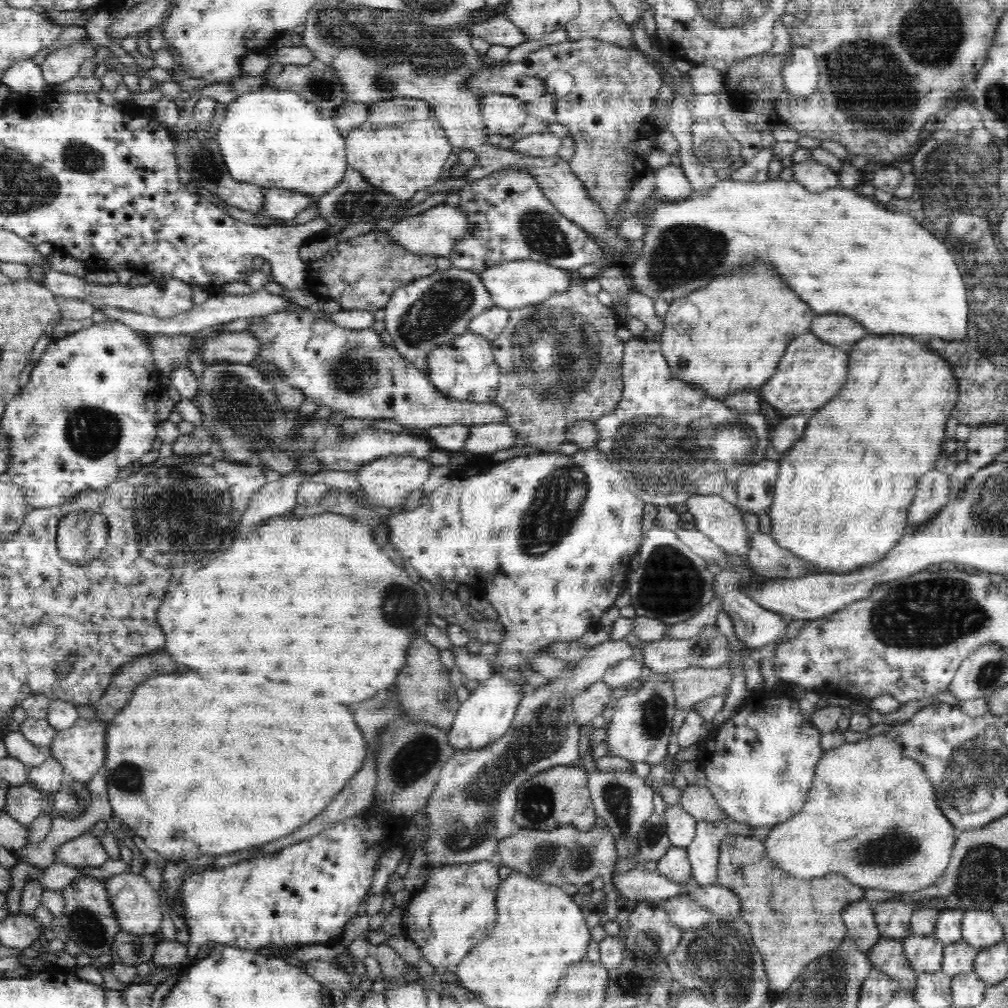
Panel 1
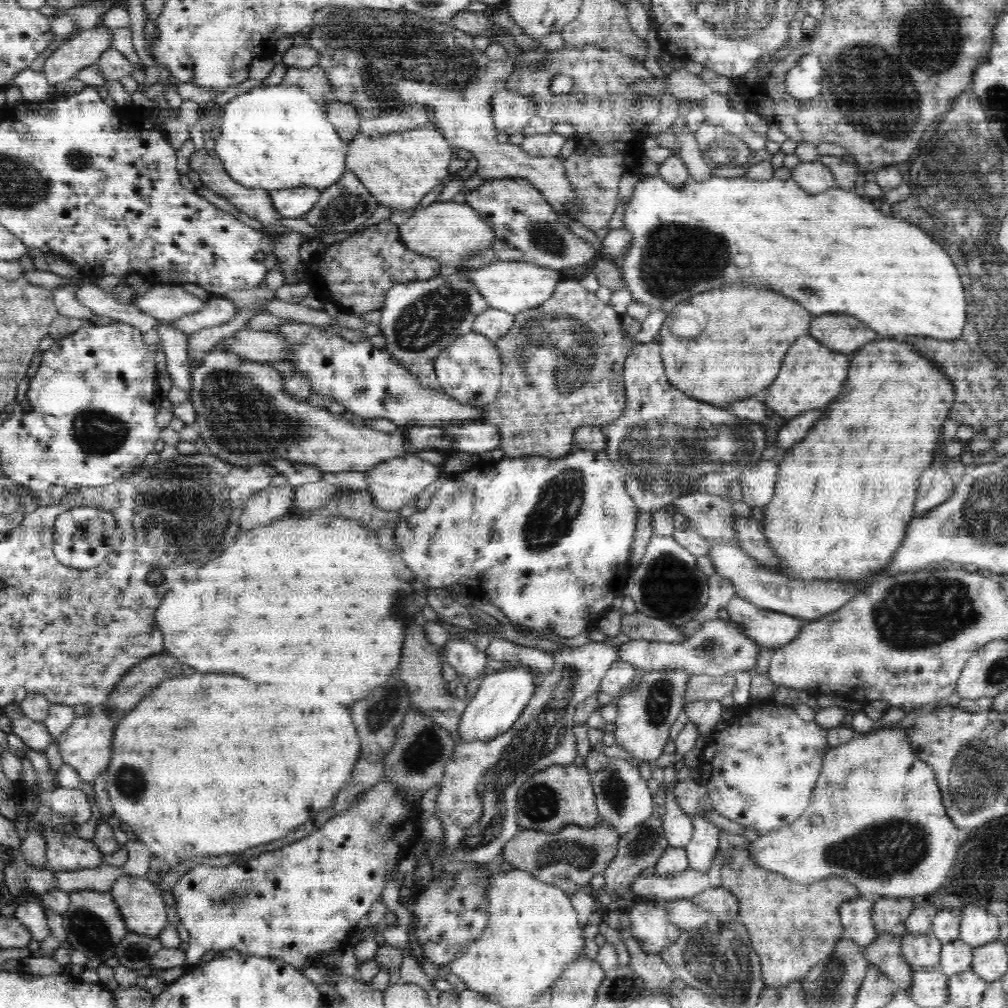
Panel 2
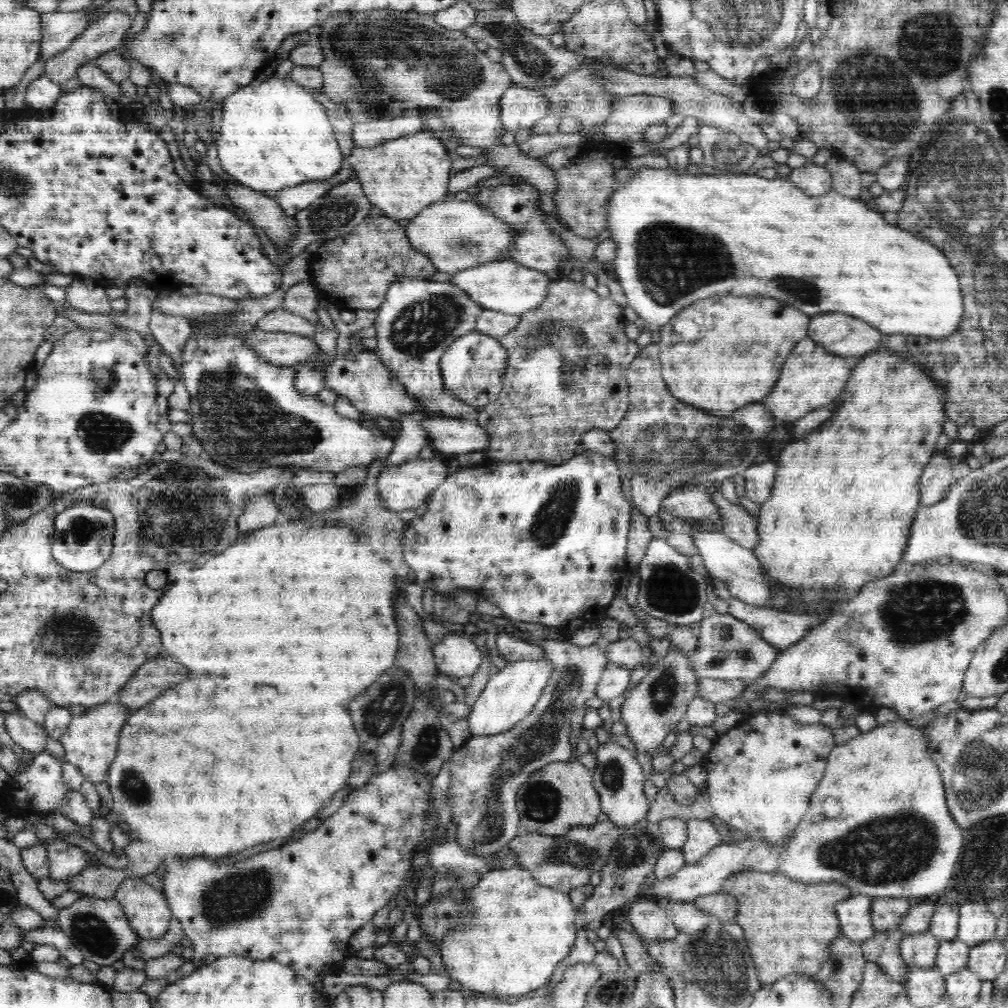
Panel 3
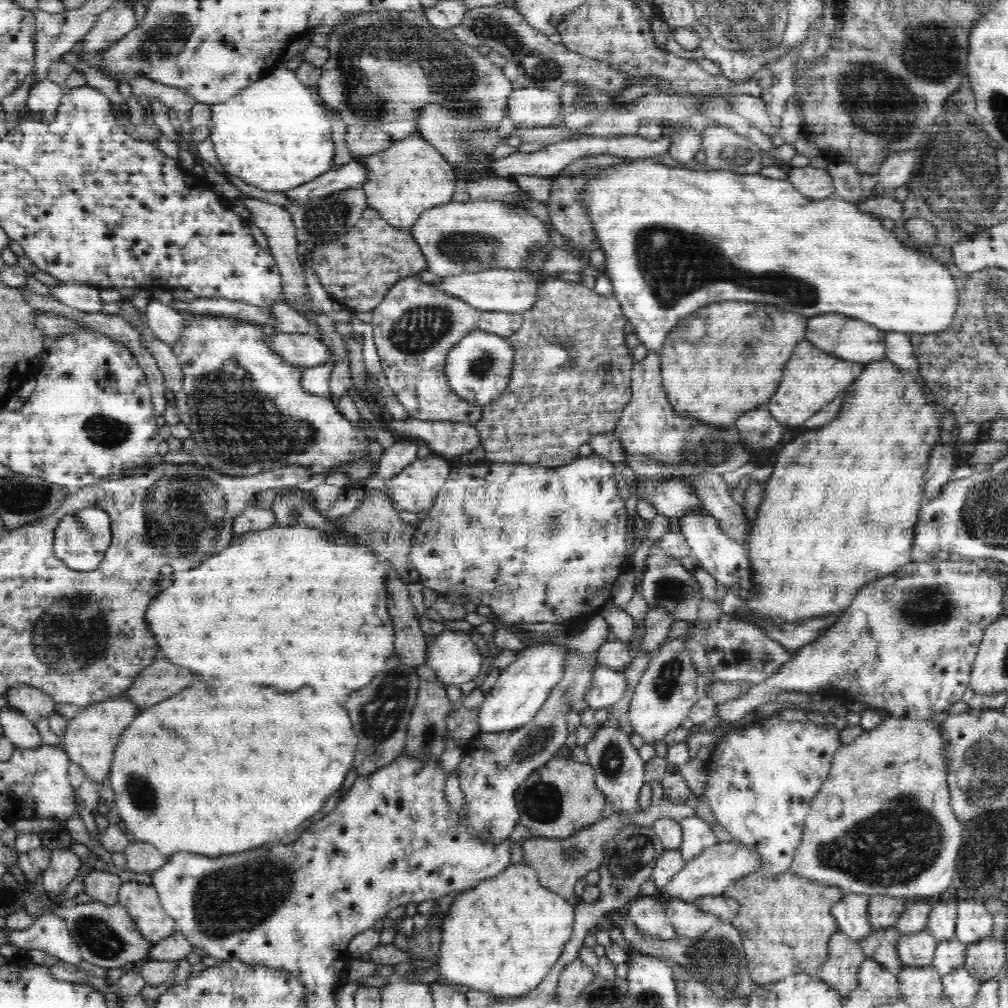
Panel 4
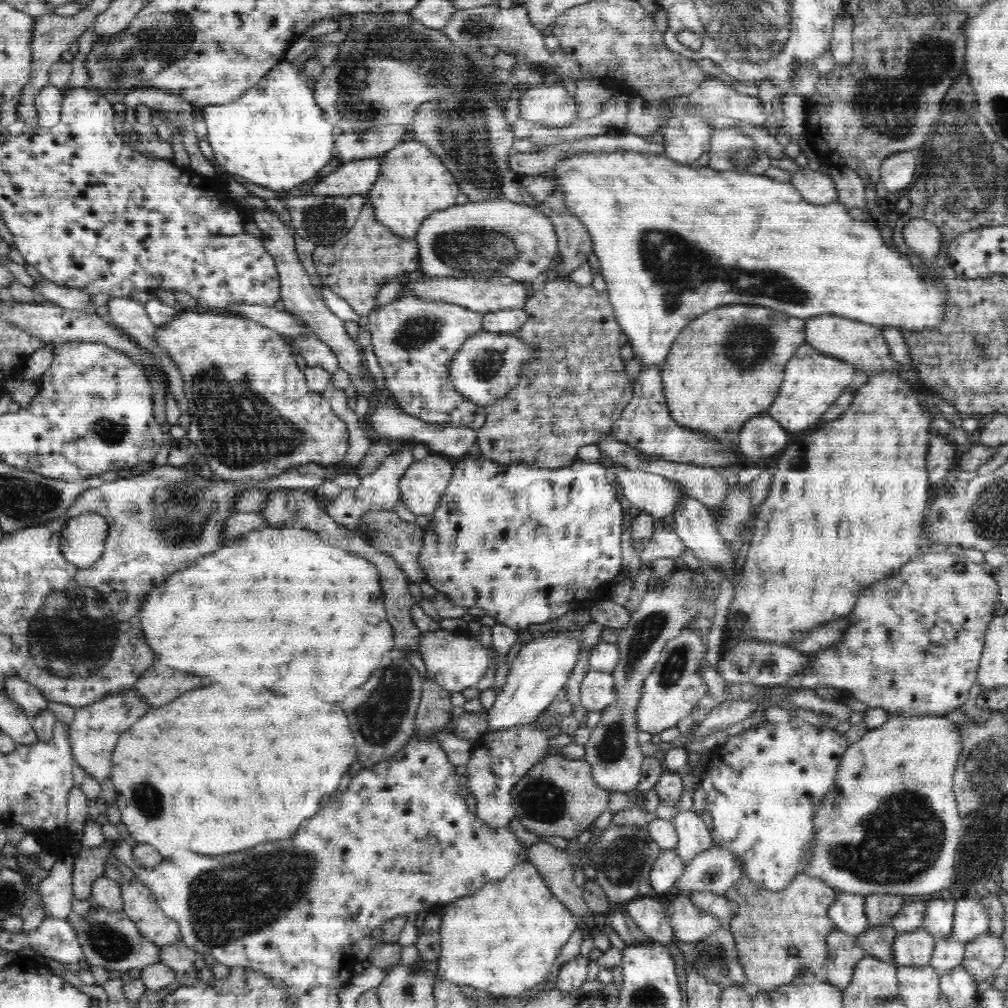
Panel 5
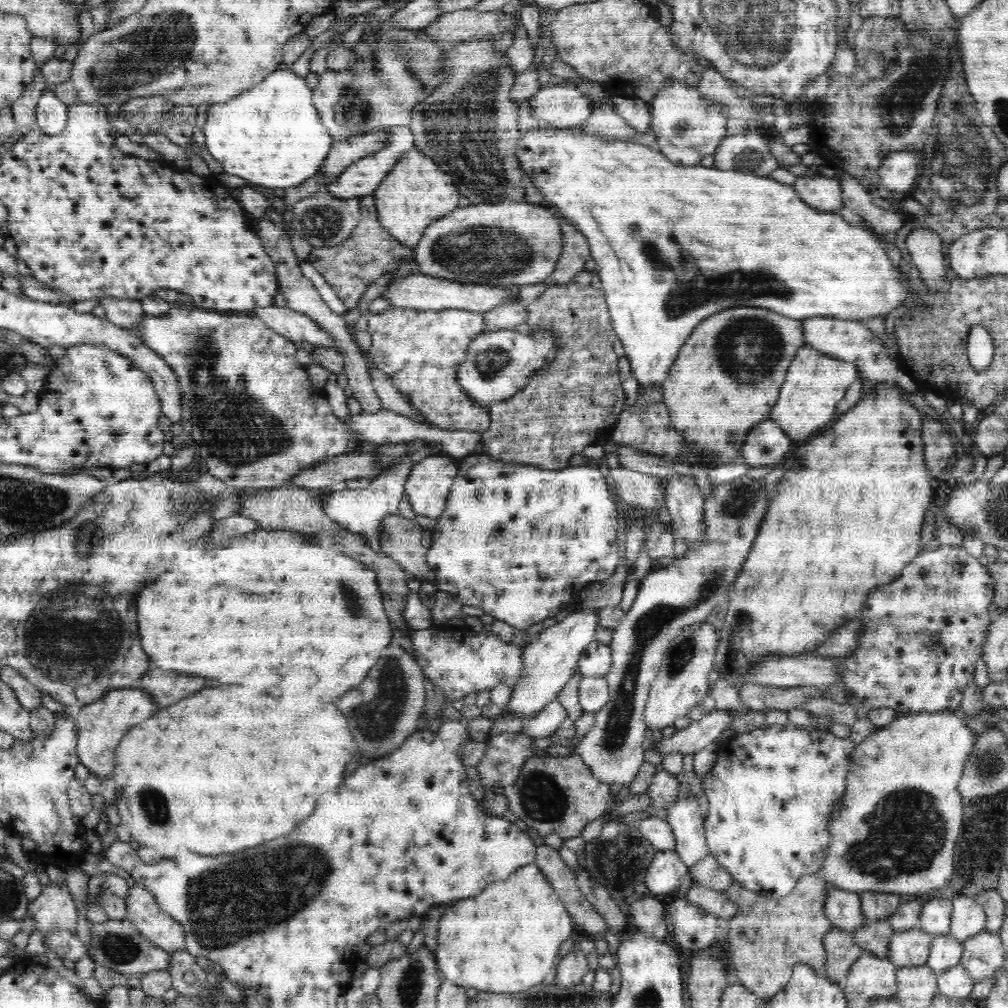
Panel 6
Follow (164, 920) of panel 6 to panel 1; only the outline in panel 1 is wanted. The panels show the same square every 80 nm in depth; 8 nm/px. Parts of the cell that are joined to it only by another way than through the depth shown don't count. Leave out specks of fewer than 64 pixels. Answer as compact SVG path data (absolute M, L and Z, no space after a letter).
M123 872L107 878L104 883L106 891L108 891L108 900L114 909L114 913L116 913L120 930L140 936L154 935L160 929L163 913L160 906L160 896L144 876L132 872Z

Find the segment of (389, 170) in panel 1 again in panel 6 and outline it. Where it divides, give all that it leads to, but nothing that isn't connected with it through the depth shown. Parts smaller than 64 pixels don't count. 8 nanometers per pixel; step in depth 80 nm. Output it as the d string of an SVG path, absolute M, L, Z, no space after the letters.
M415 146L394 164L394 168L386 174L386 178L372 195L376 199L380 224L399 244L409 246L412 250L418 246L420 238L424 236L424 230L432 222L458 208L458 198L461 196L452 177L442 172L433 160Z

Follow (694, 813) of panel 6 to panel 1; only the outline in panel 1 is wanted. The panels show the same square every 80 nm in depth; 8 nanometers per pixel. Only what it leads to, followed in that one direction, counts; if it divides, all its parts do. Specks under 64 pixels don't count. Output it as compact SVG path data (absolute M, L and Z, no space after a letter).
M703 820L697 822L695 837L687 846L687 857L691 862L693 877L697 884L716 884L720 841L723 834L721 827L714 823Z

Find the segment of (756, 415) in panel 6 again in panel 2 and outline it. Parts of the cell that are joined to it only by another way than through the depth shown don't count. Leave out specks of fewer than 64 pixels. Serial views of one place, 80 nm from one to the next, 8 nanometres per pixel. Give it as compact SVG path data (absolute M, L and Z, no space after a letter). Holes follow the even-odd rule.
M744 286L716 288L712 292L694 296L690 302L678 304L666 315L657 337L663 369L671 385L682 390L690 398L707 402L712 406L727 408L732 402L750 398L750 396L758 394L760 390L766 390L774 382L788 348L792 346L792 342L796 338L800 338L802 334L808 332L810 322L812 322L810 312L806 312L800 304L796 304L790 298L780 296L776 292L760 290L760 288L744 288ZM684 306L692 306L690 308L692 312L702 310L704 314L708 314L702 322L704 332L700 332L696 336L680 336L674 332L672 326L686 327L687 324L694 324L694 316L682 316Z

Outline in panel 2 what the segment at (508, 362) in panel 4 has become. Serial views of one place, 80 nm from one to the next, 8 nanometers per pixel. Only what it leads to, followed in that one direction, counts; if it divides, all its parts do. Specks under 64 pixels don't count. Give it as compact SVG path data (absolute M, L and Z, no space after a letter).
M476 331L455 338L455 341L440 351L436 362L436 377L440 390L455 398L460 404L482 406L495 401L501 387L502 363L500 353L493 341Z

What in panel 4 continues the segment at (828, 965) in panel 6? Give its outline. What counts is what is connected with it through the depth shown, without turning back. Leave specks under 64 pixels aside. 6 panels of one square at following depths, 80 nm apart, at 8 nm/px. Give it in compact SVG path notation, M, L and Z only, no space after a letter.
M840 930L836 931L836 934L832 934L827 948L829 956L827 962L819 969L819 980L828 984L845 999L850 994L849 992L852 992L858 986L860 966L862 966L866 957L857 940L850 939Z

